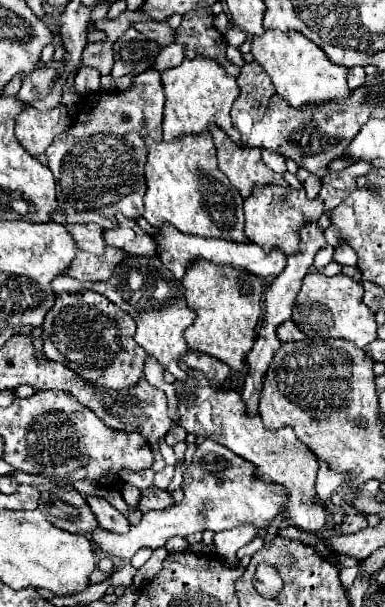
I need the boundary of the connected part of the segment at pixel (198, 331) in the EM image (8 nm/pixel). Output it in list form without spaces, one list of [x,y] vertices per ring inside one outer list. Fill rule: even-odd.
[[[195,262],[183,278],[185,300],[197,312],[193,326],[185,330],[189,350],[213,356],[225,362],[231,370],[243,372],[247,368],[247,354],[255,344],[255,326],[261,316],[263,284],[257,276],[245,270],[219,270],[209,262]]]

